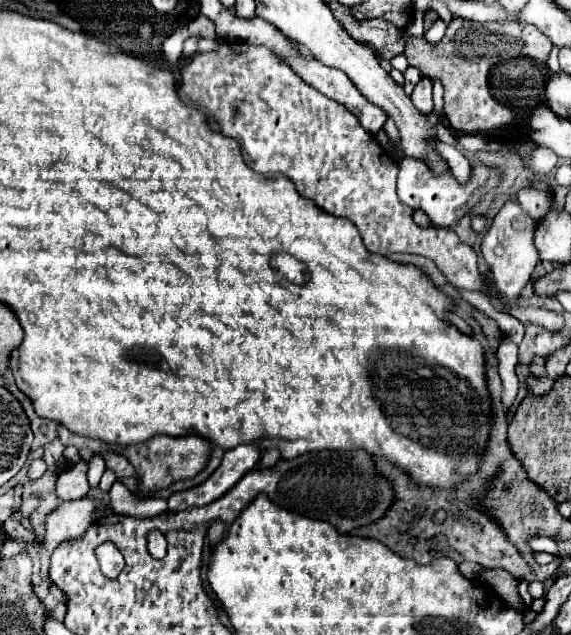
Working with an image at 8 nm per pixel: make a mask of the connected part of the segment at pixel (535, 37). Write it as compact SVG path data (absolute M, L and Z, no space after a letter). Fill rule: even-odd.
M455 18L449 22L445 36L437 42L431 44L427 42L427 38L423 36L409 36L405 42L405 56L409 60L409 66L417 68L425 78L437 78L441 80L443 88L445 88L445 116L449 120L449 124L459 130L459 132L467 132L467 134L475 134L475 132L489 132L489 130L497 130L509 122L515 120L515 112L503 104L499 104L493 96L491 96L491 88L489 88L489 72L491 68L501 62L501 60L511 60L517 56L529 56L533 60L545 62L547 56L551 52L551 40L535 26L531 24L523 24L523 22L473 22L473 20L463 20L463 18Z

